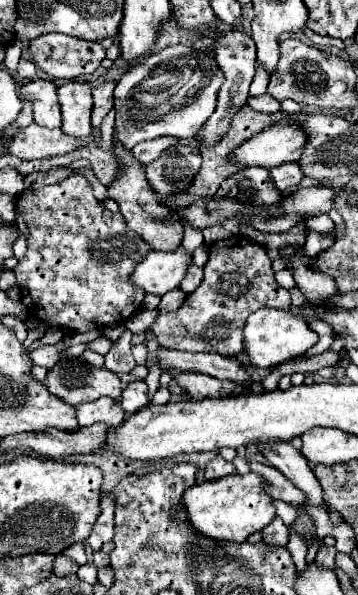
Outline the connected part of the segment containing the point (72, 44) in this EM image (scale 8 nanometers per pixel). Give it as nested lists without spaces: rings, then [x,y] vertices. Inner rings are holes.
[[[54,32],[54,34],[44,34],[44,36],[38,36],[36,40],[32,40],[30,54],[32,54],[36,66],[40,66],[48,74],[50,80],[66,80],[68,82],[68,80],[92,74],[104,60],[106,50],[98,42],[90,42],[90,40]]]

